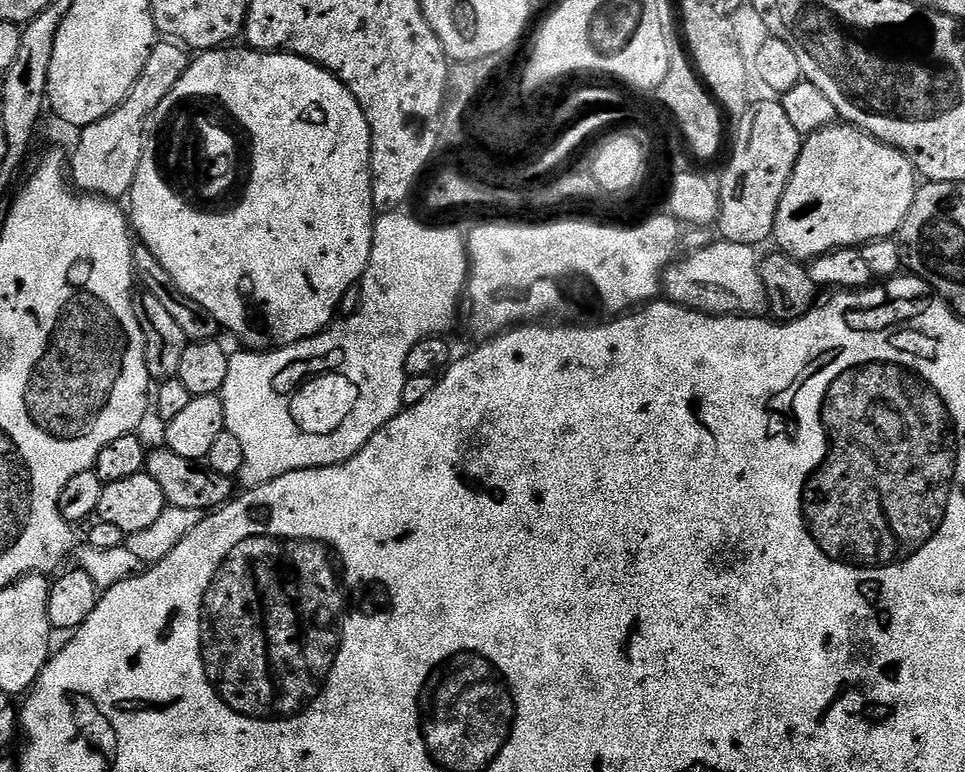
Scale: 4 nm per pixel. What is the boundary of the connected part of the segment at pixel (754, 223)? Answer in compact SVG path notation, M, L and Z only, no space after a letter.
M776 98L749 103L746 114L735 125L736 141L732 144L732 157L724 168L724 177L718 180L720 190L720 219L718 232L729 244L760 244L772 240L774 218L778 214L778 206L782 202L782 194L786 194L786 186L790 182L790 174L794 174L794 166L798 162L802 137L797 128L786 115L783 103Z

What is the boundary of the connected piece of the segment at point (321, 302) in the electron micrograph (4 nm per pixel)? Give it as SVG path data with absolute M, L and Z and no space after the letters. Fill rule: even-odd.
M221 46L212 49L210 52L199 53L189 63L186 74L182 74L182 78L178 78L178 82L174 85L174 90L170 90L170 94L166 94L166 98L162 98L158 110L154 110L154 114L148 122L142 162L138 166L138 174L132 183L130 224L138 237L139 243L148 247L154 254L154 258L158 258L158 262L162 262L162 266L166 266L166 271L169 272L170 278L174 278L174 282L178 282L178 286L182 289L182 294L194 298L194 302L198 302L198 306L206 306L206 310L210 310L210 314L220 323L220 327L225 333L233 332L244 343L241 345L247 346L252 350L285 348L288 344L296 344L300 340L317 336L319 332L323 332L329 324L337 319L338 309L345 294L350 289L357 287L360 281L364 279L364 271L370 262L372 226L374 223L374 209L372 206L372 135L370 134L370 126L366 122L366 118L362 114L354 94L350 94L348 87L337 76L327 72L320 65L286 52L258 52L255 48L247 46L241 46L241 48L232 47L236 46Z

